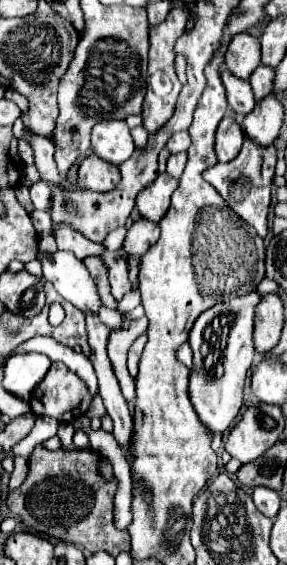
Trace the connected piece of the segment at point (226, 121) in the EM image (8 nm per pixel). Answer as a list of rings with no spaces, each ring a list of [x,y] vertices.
[[[227,114],[219,122],[219,128],[217,128],[215,150],[217,150],[219,162],[229,162],[229,160],[237,158],[243,140],[245,140],[245,136],[243,136],[243,130],[241,130],[237,118],[233,118],[231,114]]]

